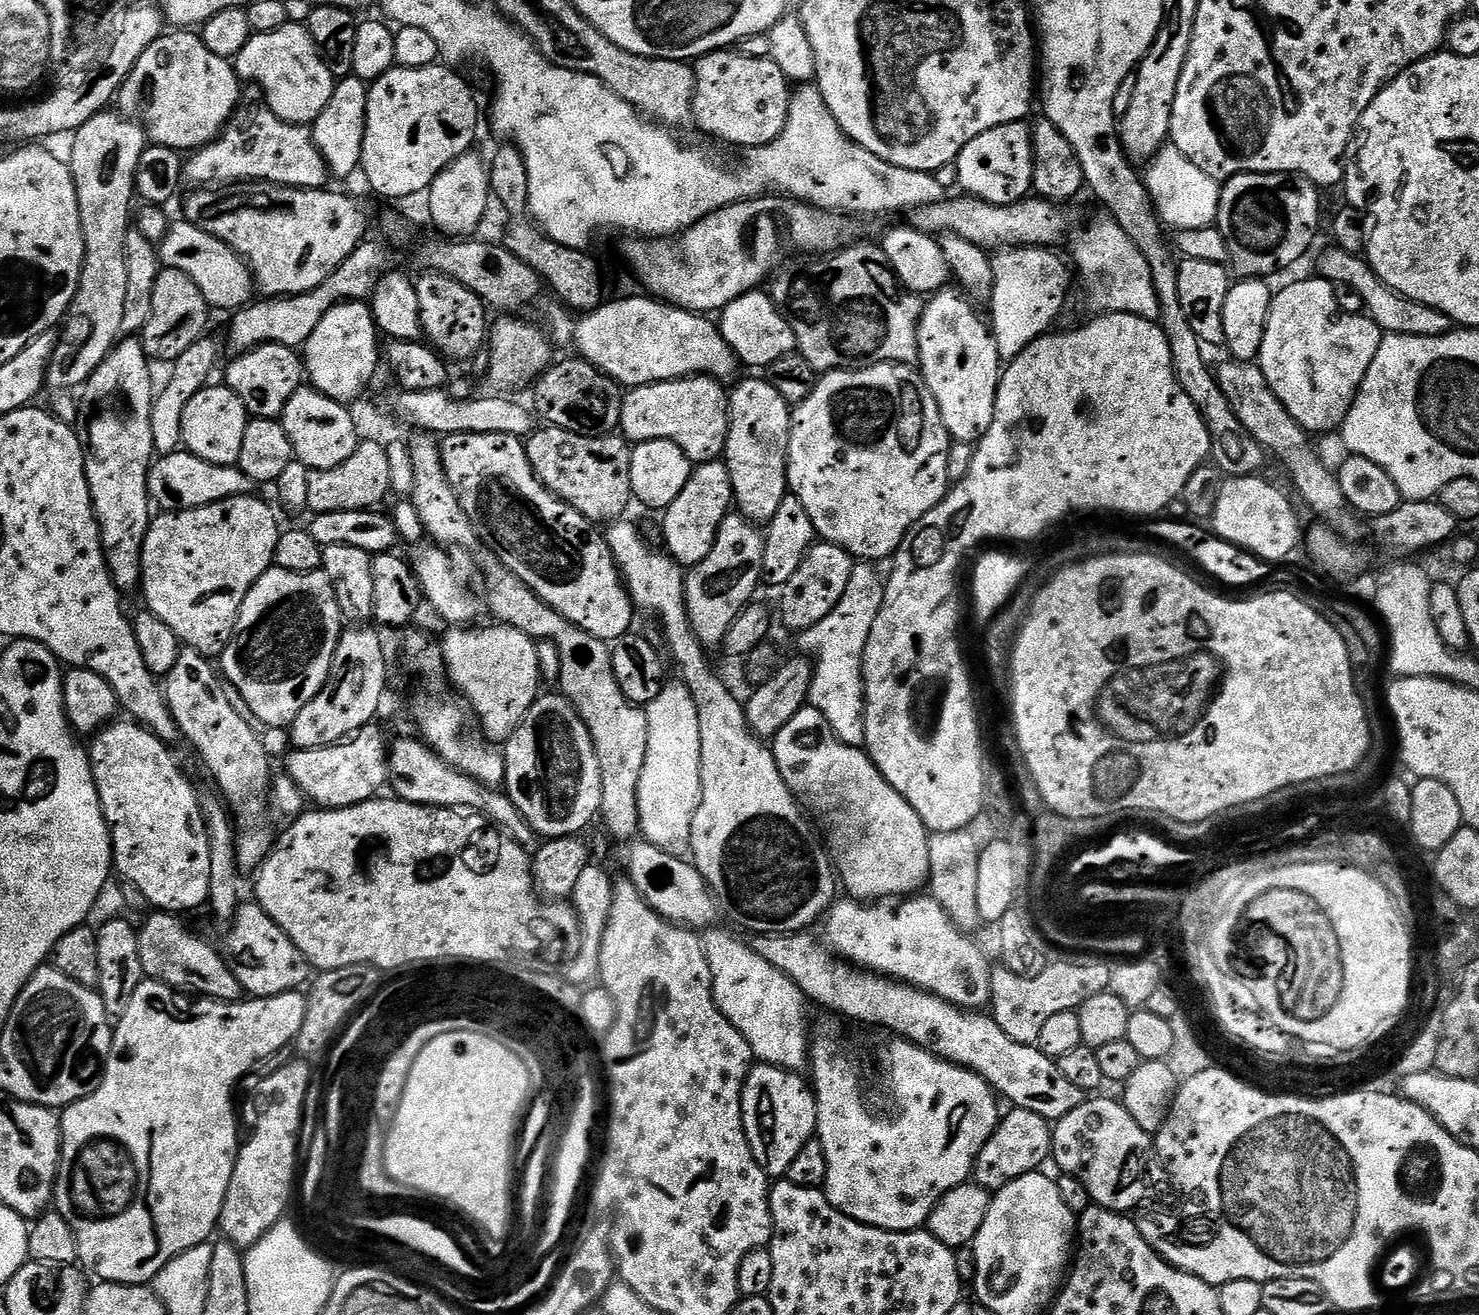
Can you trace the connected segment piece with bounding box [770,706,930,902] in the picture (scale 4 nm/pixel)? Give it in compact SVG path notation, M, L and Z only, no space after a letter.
M811 706L798 710L798 714L794 714L794 718L790 718L790 722L786 722L786 726L782 726L782 730L778 730L778 734L772 737L770 741L770 747L774 754L774 762L786 782L786 786L792 791L792 795L809 813L812 811L824 823L824 832L828 835L827 851L830 853L830 859L838 873L839 883L842 885L843 891L844 888L848 891L845 893L851 899L861 902L884 902L889 898L907 898L919 893L927 885L928 875L930 874L930 850L928 849L930 833L924 827L922 818L918 818L914 806L910 806L910 802L906 802L906 798L902 798L902 794L898 794L898 790L894 790L894 786L890 786L890 782L886 782L886 778L880 773L878 766L871 760L864 748L855 748L843 744L841 740L836 738L834 730L830 730L830 722L826 722L826 718L822 718L820 711Z

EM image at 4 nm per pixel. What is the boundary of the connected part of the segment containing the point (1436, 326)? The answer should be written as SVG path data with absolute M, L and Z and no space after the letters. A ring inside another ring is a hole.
M1335 246L1328 249L1316 260L1315 275L1322 280L1328 280L1334 286L1345 284L1352 292L1357 292L1364 299L1367 315L1380 328L1381 332L1393 336L1445 336L1447 332L1453 331L1454 325L1451 318L1442 314L1434 306L1426 306L1422 302L1414 302L1395 292L1390 286L1386 286L1374 274L1367 259L1363 255L1353 254Z

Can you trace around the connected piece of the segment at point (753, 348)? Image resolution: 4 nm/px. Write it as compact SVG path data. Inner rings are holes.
M753 290L734 298L734 302L719 313L718 327L741 365L749 364L752 368L764 370L770 362L797 351L794 330L790 330L786 318L776 309L771 295L764 290Z

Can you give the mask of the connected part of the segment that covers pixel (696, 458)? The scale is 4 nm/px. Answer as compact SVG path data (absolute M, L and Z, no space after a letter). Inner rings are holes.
M685 376L683 380L667 380L666 382L658 382L657 384L647 384L641 388L634 388L623 393L621 402L621 418L619 431L625 440L633 445L642 442L650 442L651 440L669 440L674 442L674 446L682 446L682 454L686 454L686 458L690 458L693 465L708 464L711 460L720 460L724 455L724 447L726 446L726 438L728 437L728 398L729 393L724 392L725 385L719 380L713 380L711 376Z

